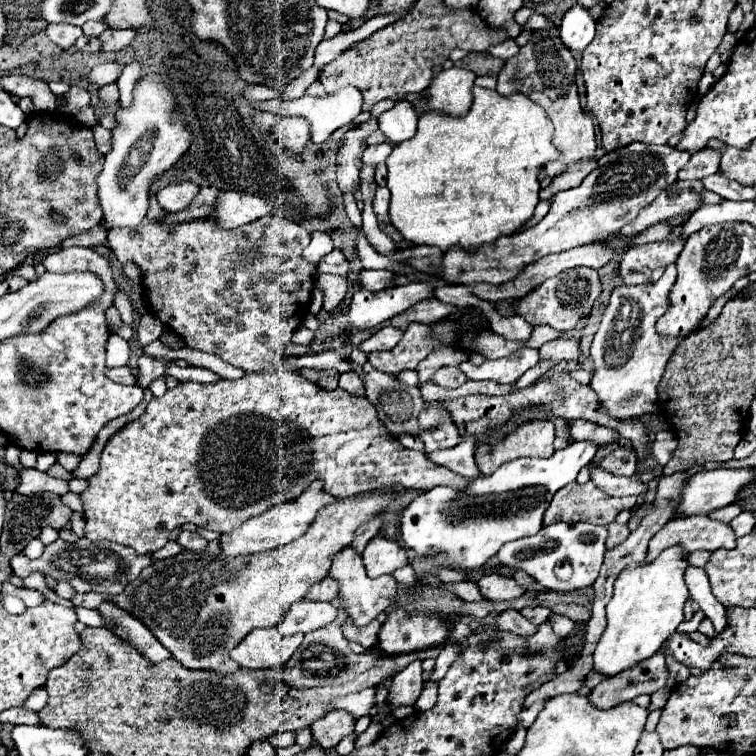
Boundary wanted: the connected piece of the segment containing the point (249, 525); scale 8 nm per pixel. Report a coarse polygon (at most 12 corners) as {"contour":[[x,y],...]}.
{"contour":[[314,482],[302,496],[220,536],[226,558],[266,552],[302,536],[334,502]]}

